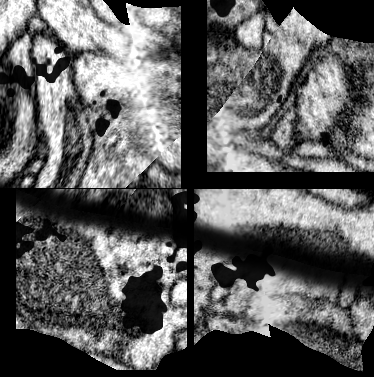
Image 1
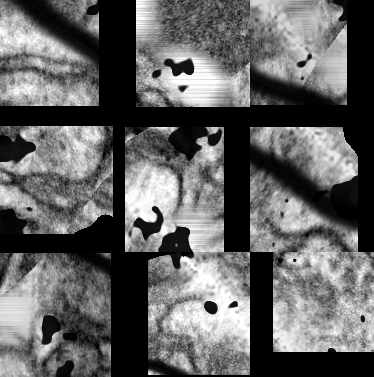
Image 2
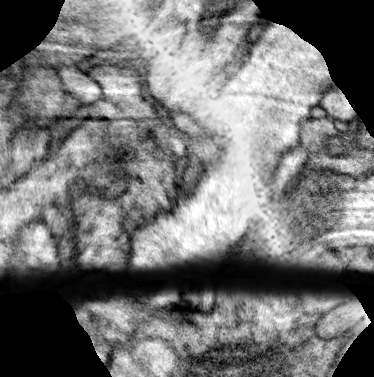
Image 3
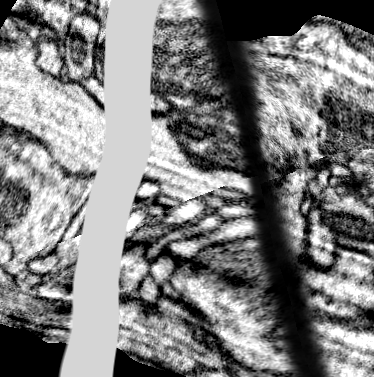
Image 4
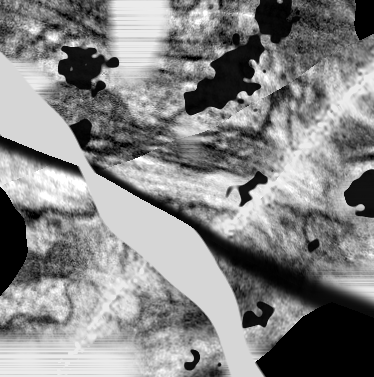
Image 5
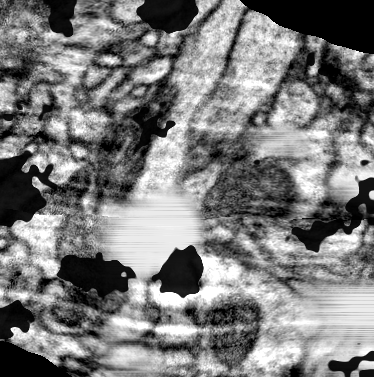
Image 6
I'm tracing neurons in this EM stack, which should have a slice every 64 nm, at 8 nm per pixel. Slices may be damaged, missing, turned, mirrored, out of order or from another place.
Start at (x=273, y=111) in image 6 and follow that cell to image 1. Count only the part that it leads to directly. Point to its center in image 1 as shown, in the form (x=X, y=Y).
(x=103, y=78)

